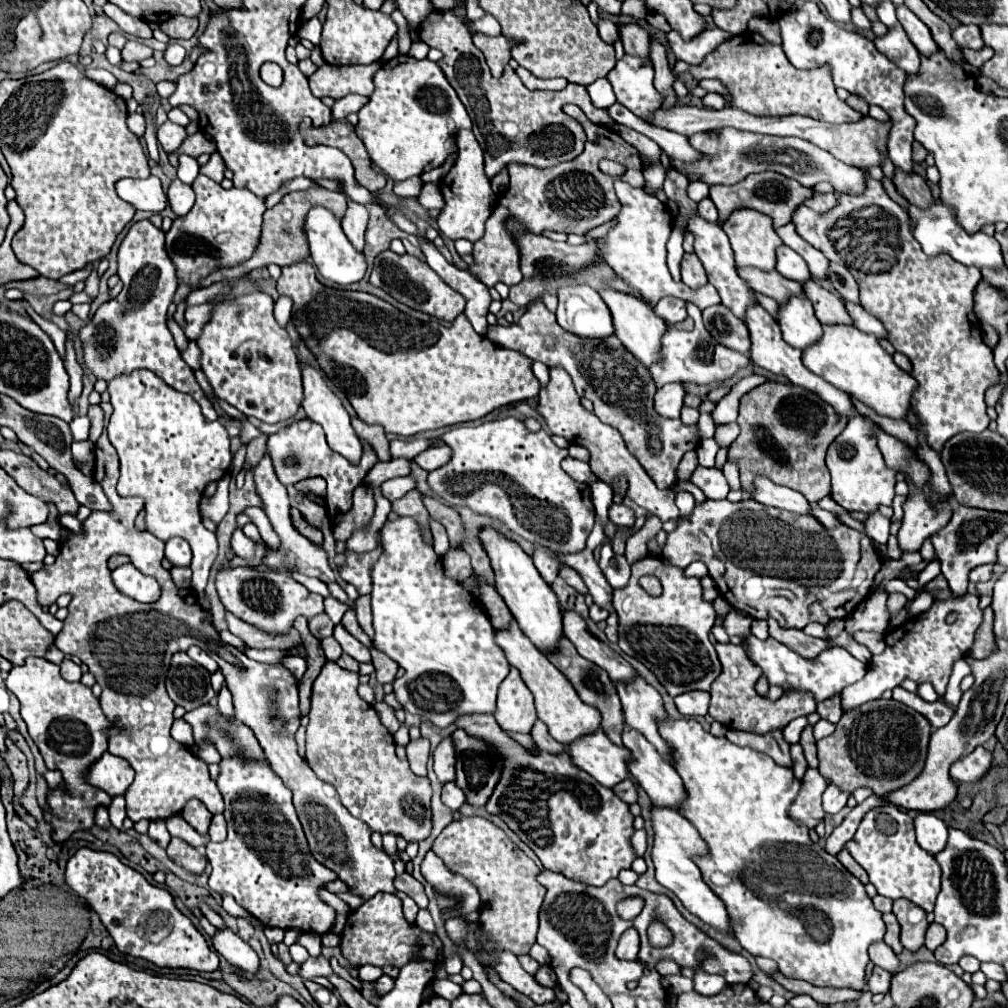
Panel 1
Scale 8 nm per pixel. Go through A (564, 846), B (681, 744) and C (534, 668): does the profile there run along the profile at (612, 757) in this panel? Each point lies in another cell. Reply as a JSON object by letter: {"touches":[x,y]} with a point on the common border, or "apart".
{"A":{"touches":[586,772]},"B":"apart","C":{"touches":[582,735]}}

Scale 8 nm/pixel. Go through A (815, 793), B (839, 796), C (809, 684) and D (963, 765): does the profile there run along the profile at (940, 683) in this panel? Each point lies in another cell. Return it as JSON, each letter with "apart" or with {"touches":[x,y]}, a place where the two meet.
{"A":"apart","B":"apart","C":{"touches":[856,681]},"D":"apart"}

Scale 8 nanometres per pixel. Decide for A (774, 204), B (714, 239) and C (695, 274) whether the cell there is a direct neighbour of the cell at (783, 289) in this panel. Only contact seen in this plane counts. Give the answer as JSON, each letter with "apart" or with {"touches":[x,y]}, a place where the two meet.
{"A":"apart","B":{"touches":[744,280]},"C":"apart"}

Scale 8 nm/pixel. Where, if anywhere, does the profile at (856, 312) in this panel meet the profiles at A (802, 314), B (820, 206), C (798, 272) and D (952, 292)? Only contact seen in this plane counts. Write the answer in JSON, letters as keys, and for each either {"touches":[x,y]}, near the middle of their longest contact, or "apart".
{"A":"apart","B":"apart","C":"apart","D":{"touches":[876,318]}}

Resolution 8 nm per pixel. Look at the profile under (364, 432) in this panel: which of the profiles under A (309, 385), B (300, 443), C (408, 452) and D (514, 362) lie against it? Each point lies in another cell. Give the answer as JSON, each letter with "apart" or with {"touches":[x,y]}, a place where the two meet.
{"A":{"touches":[354,431]},"B":{"touches":[375,452]},"C":{"touches":[389,450]},"D":{"touches":[371,423]}}

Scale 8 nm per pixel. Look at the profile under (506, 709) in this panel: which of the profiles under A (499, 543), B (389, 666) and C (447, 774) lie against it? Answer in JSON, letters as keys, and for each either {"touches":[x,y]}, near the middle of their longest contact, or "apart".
{"A":"apart","B":"apart","C":"apart"}

